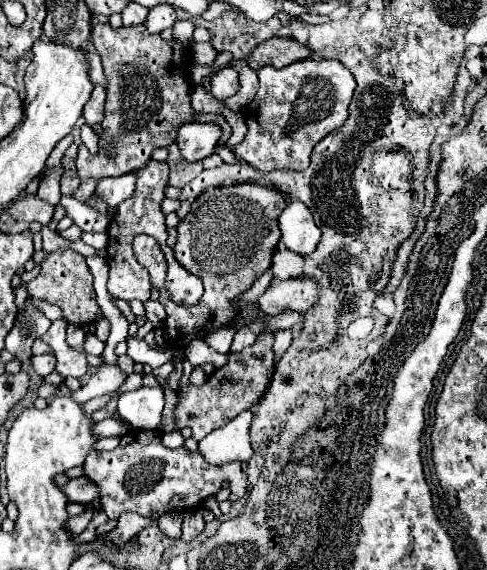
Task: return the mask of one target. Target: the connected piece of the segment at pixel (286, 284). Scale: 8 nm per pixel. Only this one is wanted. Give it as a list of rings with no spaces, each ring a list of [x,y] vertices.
[[[273,279],[259,297],[259,307],[267,315],[283,311],[305,313],[317,301],[317,283],[313,279]]]

